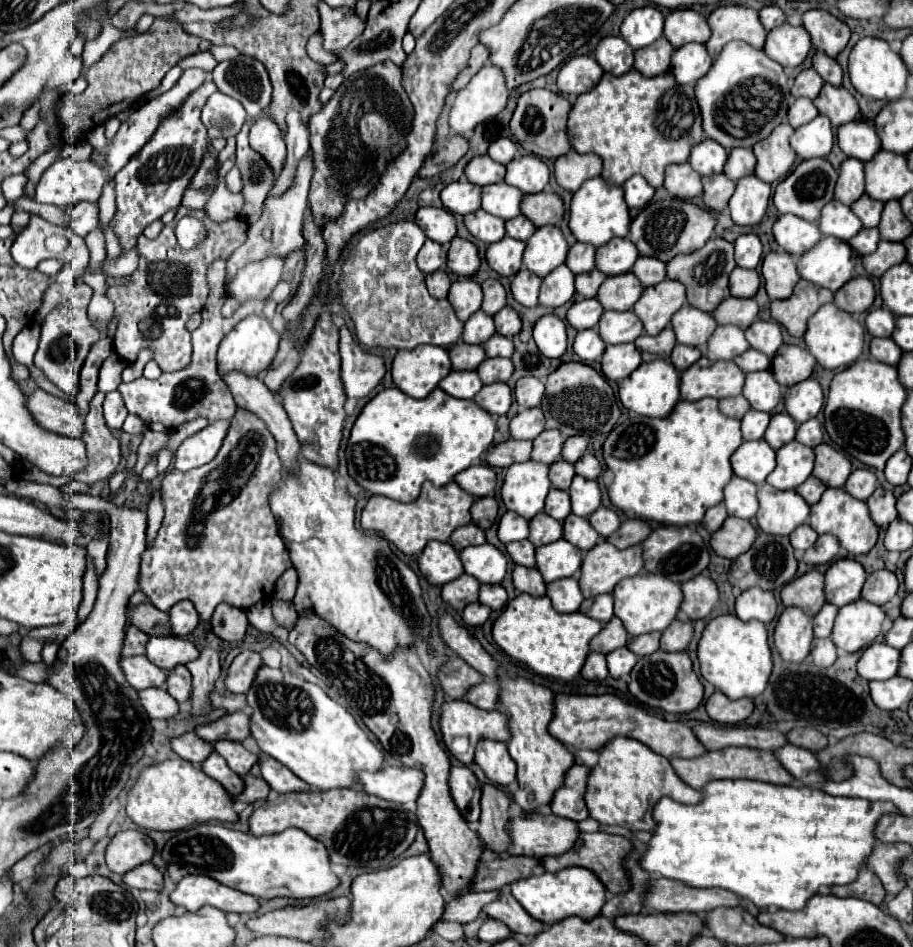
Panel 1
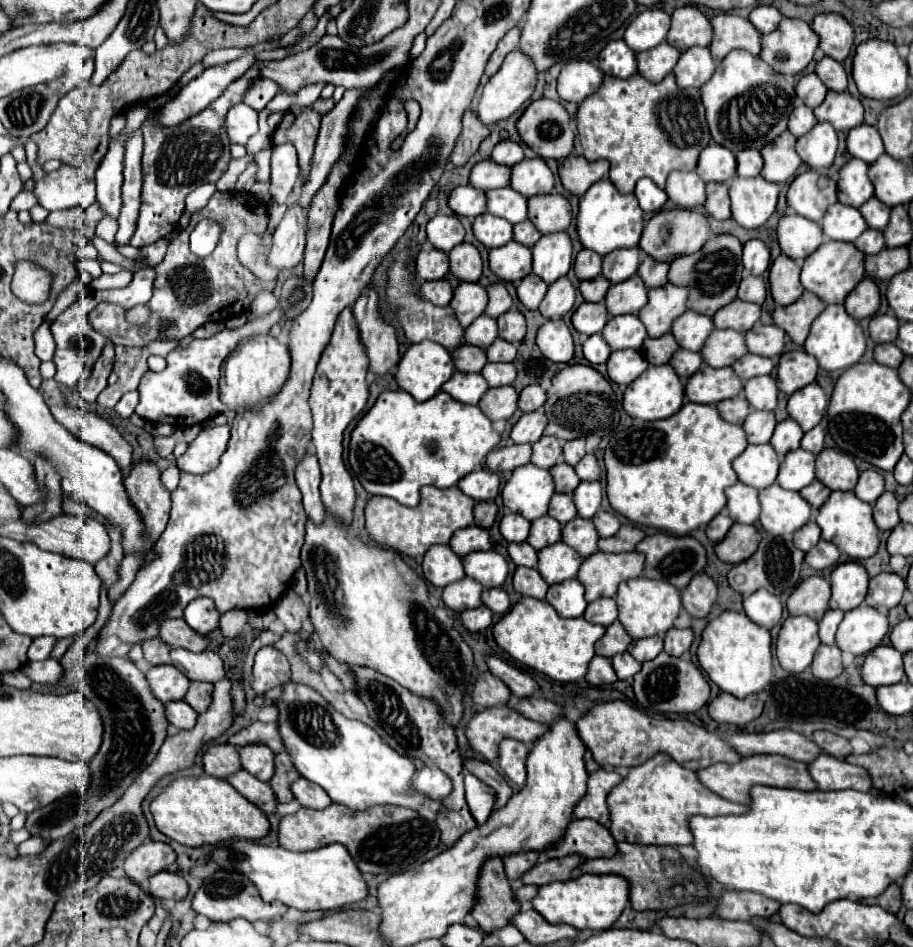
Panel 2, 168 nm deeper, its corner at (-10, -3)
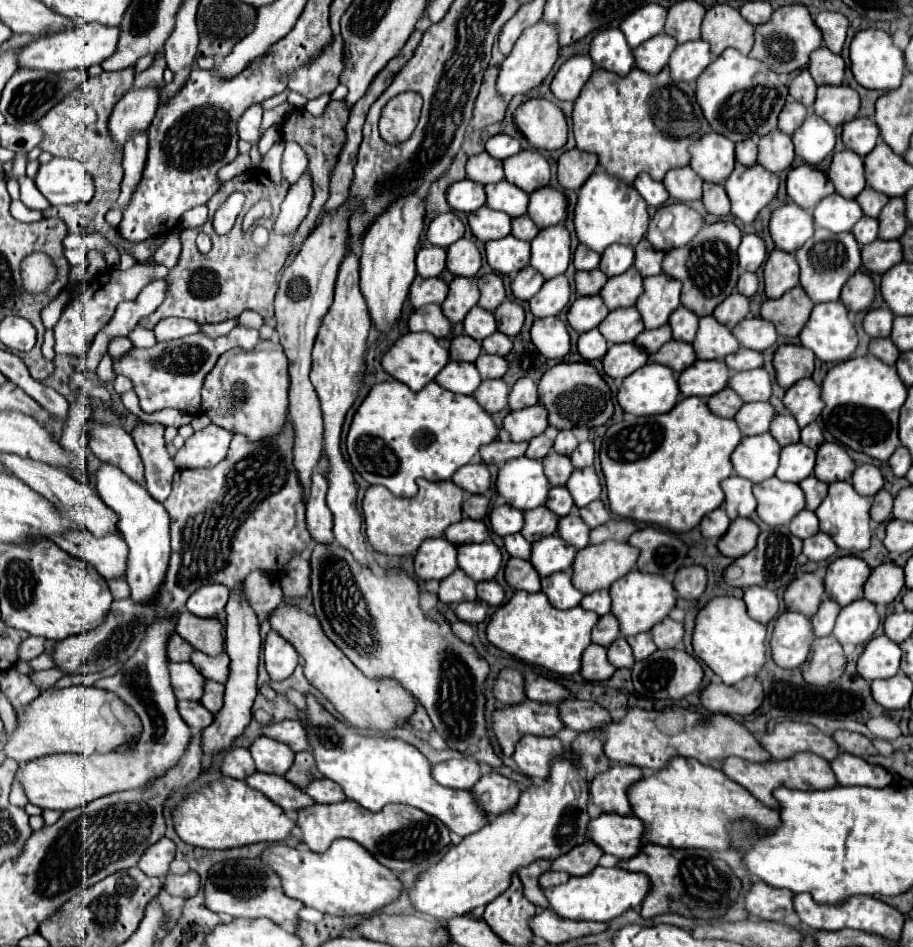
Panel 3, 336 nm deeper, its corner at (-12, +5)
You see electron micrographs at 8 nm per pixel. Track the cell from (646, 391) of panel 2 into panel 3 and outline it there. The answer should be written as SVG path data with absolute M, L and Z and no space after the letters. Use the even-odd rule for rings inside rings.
M645 364L631 378L623 380L617 400L621 408L635 416L655 416L671 410L681 398L677 378L663 364Z

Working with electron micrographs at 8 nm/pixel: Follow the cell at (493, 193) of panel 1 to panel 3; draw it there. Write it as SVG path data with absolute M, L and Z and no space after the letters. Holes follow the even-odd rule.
M501 180L497 184L487 184L485 192L487 192L487 206L489 208L507 212L511 218L527 214L529 194L525 194L515 184L509 184L507 180Z

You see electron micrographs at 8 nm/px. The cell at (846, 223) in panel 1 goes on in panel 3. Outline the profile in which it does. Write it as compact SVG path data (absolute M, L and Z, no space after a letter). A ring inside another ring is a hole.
M831 194L819 202L813 210L815 226L831 232L851 232L863 218L863 210L855 200L847 200L841 194Z

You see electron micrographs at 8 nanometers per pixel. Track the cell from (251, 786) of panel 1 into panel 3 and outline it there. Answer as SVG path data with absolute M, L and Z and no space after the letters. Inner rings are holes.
M305 750L305 752L295 752L295 762L293 766L287 770L287 774L283 776L287 782L295 784L297 788L305 790L305 786L315 780L315 778L321 778L319 776L319 770L315 766L315 760L311 758L311 752Z

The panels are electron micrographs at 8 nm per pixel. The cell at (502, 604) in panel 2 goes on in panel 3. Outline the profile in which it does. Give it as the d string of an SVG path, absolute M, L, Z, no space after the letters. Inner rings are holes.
M489 580L489 582L479 582L477 584L477 596L483 602L489 602L491 606L501 606L503 598L505 598L505 592L495 580Z

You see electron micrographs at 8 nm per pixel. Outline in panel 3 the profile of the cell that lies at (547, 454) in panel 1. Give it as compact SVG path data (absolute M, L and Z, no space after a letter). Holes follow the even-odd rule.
M539 434L537 438L533 438L533 440L529 442L529 448L527 448L525 456L527 456L527 458L541 460L541 458L545 458L545 456L551 452L551 448L553 448L553 440L551 440L547 434Z

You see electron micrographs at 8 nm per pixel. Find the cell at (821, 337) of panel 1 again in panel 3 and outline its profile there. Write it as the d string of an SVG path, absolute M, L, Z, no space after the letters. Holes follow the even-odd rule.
M843 302L815 304L799 338L821 362L849 360L857 348L857 332Z

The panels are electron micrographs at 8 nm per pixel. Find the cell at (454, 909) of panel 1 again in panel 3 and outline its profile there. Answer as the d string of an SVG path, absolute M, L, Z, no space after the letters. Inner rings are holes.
M549 870L549 872L543 872L543 874L541 874L539 884L541 884L543 888L551 888L551 886L563 884L563 882L567 882L567 880L569 880L569 874L567 874L567 872L553 872L553 870Z

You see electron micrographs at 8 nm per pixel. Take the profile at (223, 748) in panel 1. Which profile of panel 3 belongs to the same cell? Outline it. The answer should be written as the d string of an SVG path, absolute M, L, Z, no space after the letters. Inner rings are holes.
M265 736L255 738L249 752L253 754L253 760L255 760L255 766L259 772L279 774L279 776L283 776L289 770L291 762L295 758L293 750L287 744L277 742L273 738L265 738Z

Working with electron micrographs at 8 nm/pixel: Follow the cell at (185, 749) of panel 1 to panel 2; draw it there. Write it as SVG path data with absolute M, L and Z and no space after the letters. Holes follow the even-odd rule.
M211 744L203 754L203 766L205 774L227 778L241 768L241 758L231 744Z

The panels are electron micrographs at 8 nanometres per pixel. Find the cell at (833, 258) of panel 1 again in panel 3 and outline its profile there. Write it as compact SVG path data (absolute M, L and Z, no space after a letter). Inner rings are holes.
M817 228L813 238L809 238L797 250L797 262L801 266L801 286L807 290L813 302L837 302L843 284L855 270L861 266L861 246L855 236L849 234L833 234L829 230Z

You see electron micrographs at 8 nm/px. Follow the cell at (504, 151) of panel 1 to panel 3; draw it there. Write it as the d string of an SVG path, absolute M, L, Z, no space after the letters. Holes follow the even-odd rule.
M497 134L493 138L489 138L487 142L487 152L491 156L495 156L497 160L505 160L513 154L519 154L521 152L521 144L517 138L511 138L507 134Z

